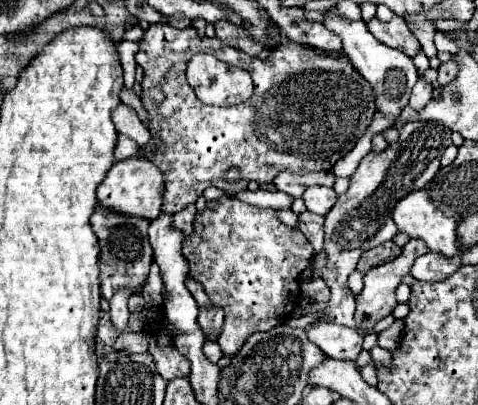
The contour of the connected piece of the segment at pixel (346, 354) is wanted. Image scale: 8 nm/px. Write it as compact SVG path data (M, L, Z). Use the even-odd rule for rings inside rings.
M335 323L313 325L309 329L309 339L331 359L355 361L363 349L363 335L357 329Z

